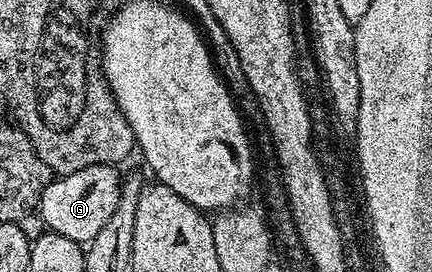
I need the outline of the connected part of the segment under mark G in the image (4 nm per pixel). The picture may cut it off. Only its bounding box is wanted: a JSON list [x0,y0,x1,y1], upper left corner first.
[38,164,121,246]

